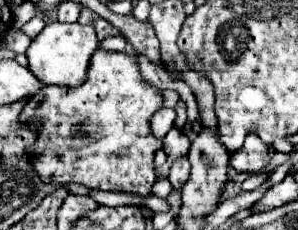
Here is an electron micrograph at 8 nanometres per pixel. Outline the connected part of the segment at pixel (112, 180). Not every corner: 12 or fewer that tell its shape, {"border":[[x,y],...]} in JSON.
{"border":[[98,49],[46,85],[34,169],[50,185],[148,195],[162,91]]}

